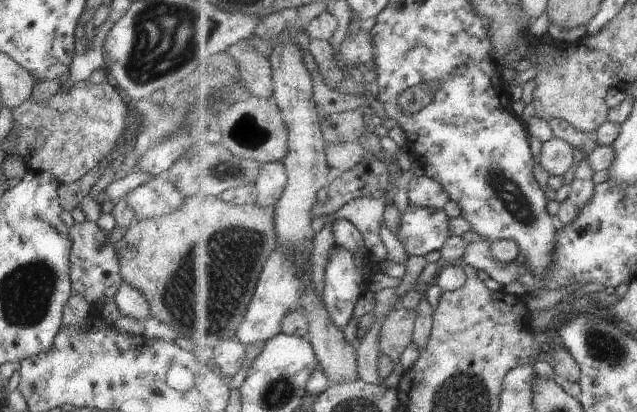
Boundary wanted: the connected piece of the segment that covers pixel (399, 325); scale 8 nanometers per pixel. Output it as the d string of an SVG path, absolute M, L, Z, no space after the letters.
M401 306L391 311L382 322L380 330L380 347L383 354L390 356L397 364L407 348L413 344L414 326L417 310Z

